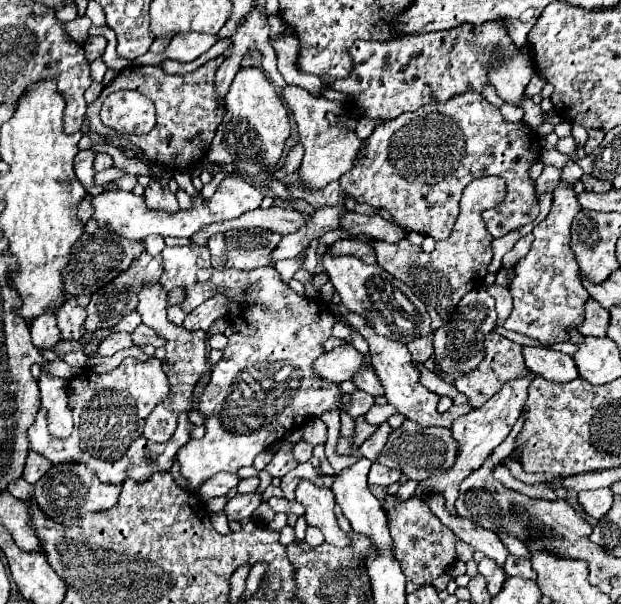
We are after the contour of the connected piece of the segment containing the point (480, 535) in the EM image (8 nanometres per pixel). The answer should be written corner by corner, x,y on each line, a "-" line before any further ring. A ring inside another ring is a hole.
431,496
429,498
429,508
435,512
435,516
447,526
451,528
459,540
471,544
475,550
483,552
487,558
495,560
497,566
503,566
507,556
509,556
509,550
507,546
497,538
497,534
493,534
491,530
485,530
473,522
469,522
467,518
461,518
461,516
451,516
447,510
445,510
445,500
441,496

